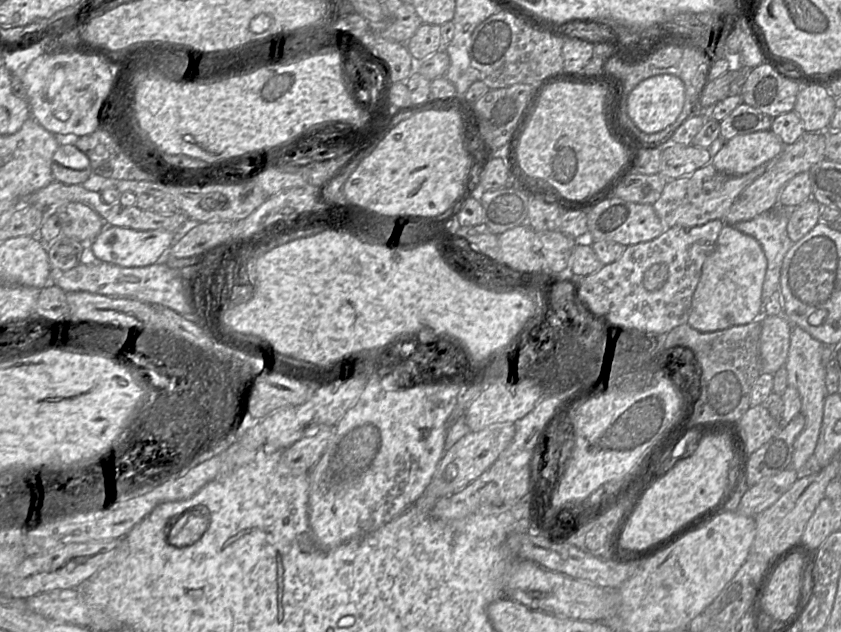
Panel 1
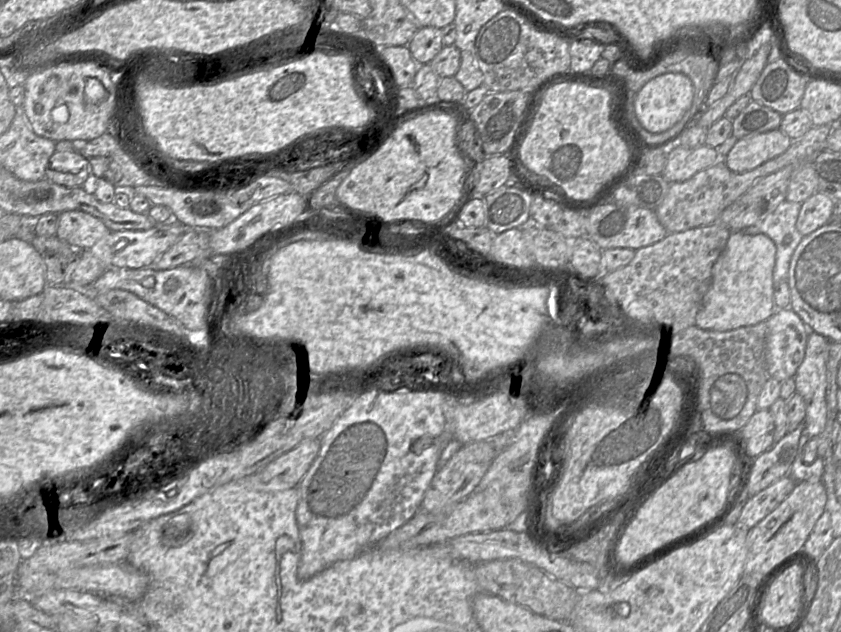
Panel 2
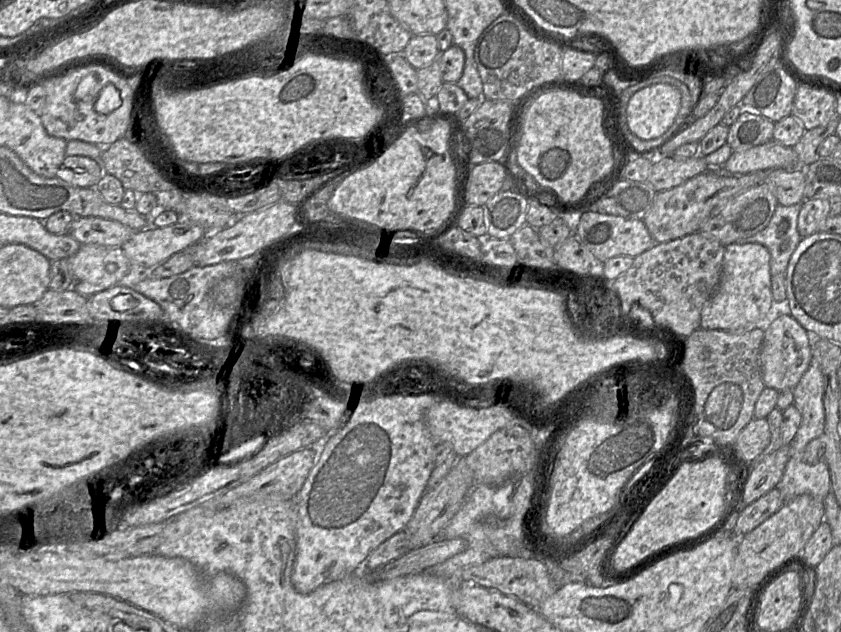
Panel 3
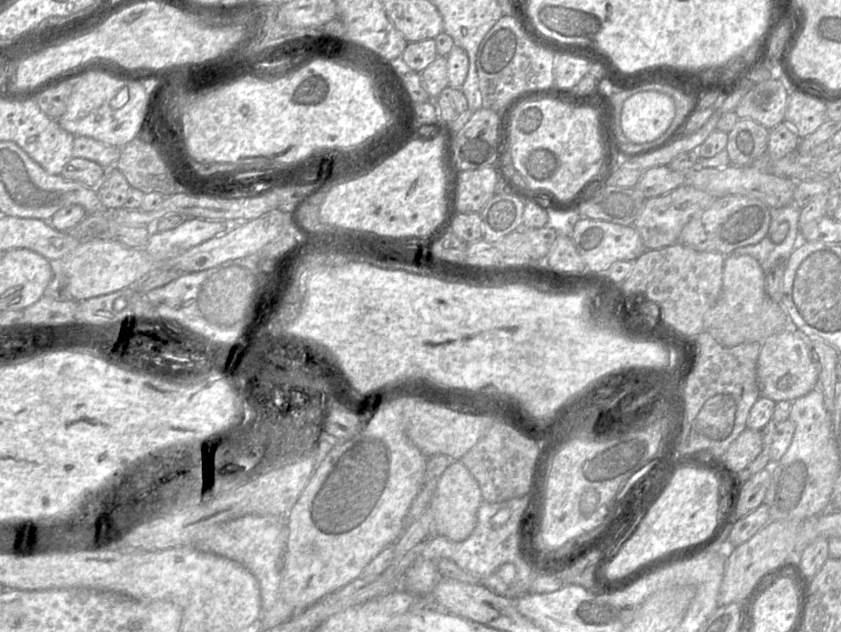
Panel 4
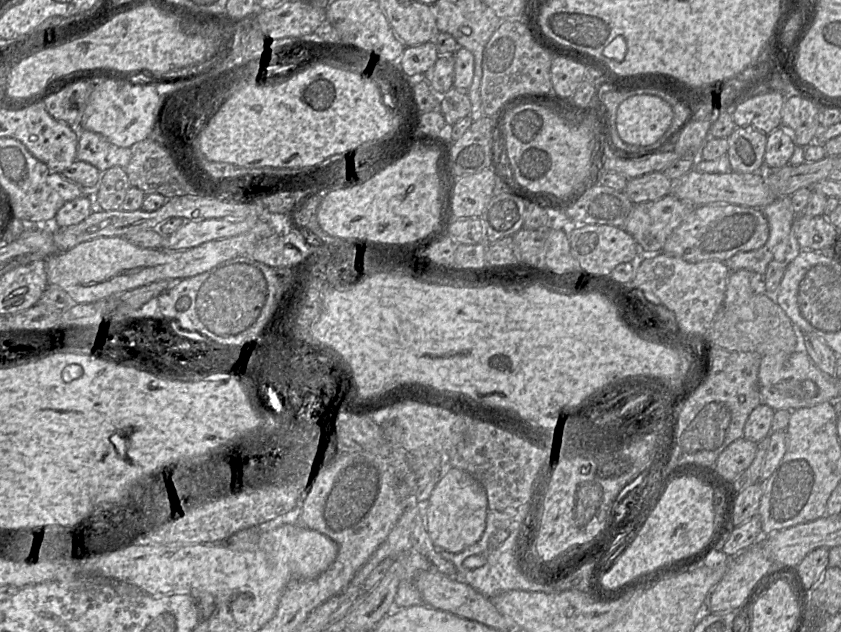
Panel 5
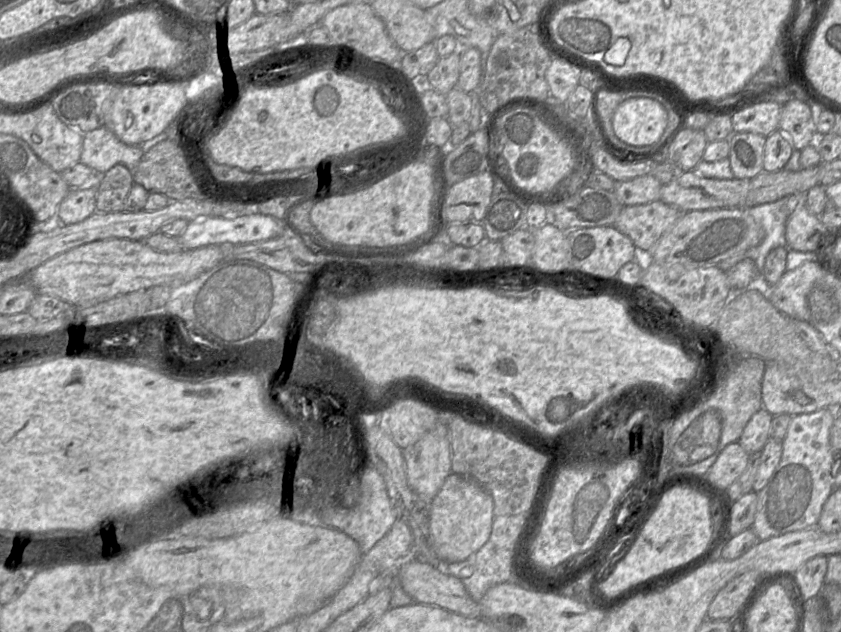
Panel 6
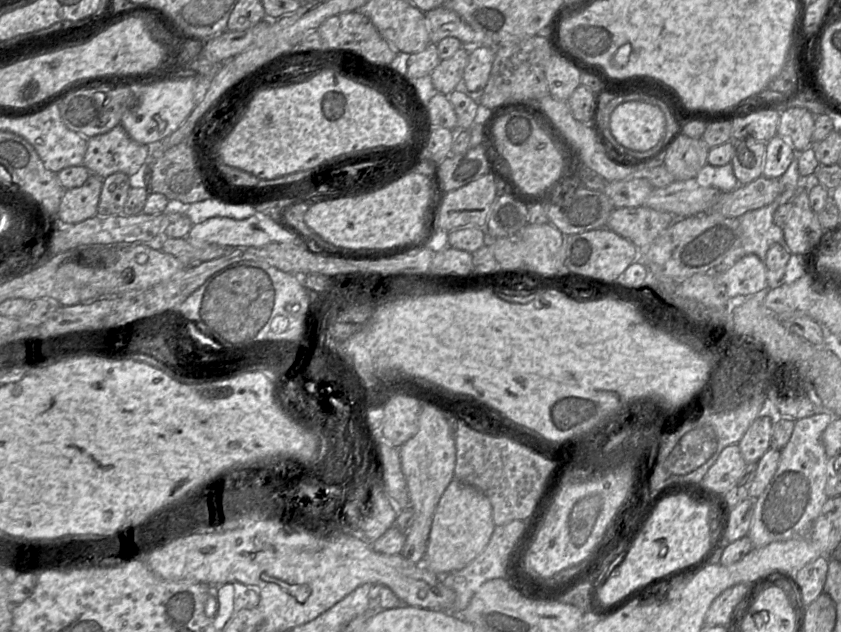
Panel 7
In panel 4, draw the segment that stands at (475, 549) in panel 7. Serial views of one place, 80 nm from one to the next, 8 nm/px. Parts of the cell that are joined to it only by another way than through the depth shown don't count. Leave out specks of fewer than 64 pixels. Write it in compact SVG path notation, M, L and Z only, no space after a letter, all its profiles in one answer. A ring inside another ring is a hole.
M452 461L437 481L429 508L432 511L435 532L453 541L466 539L474 530L477 511L482 503L478 483L460 461Z

